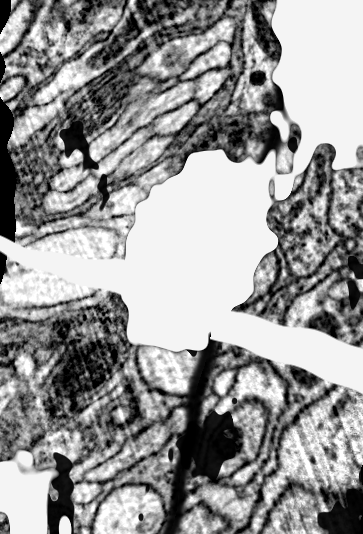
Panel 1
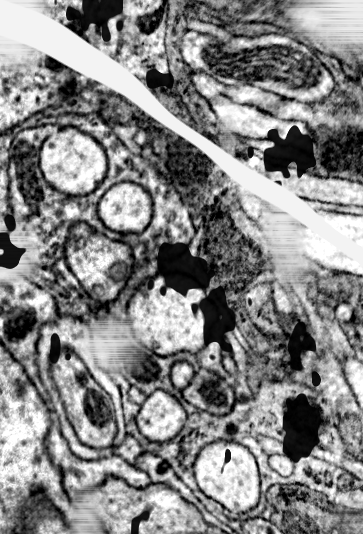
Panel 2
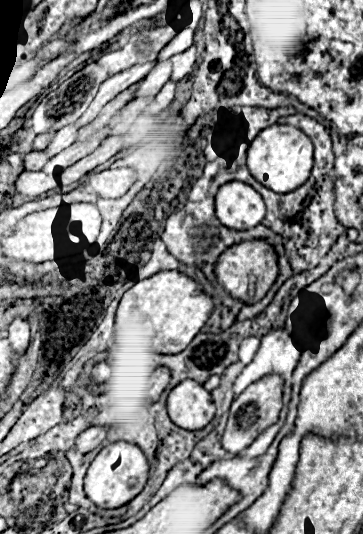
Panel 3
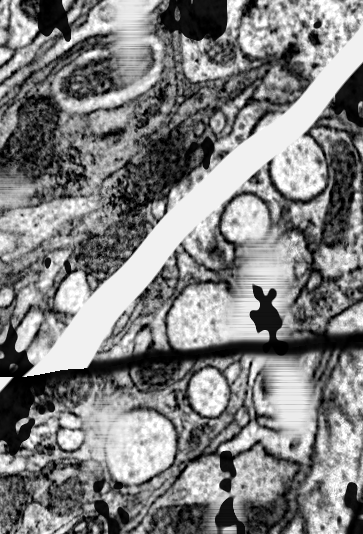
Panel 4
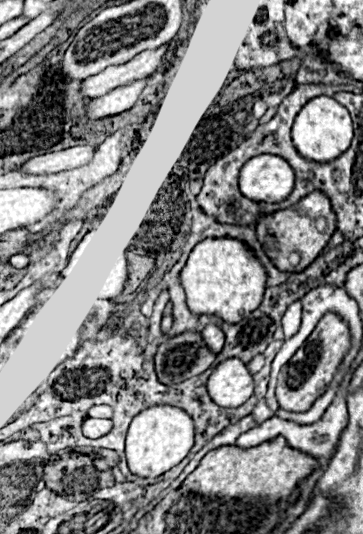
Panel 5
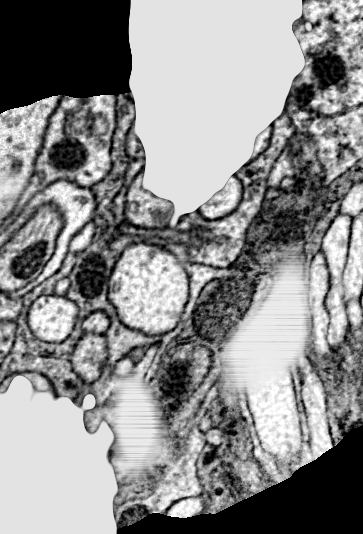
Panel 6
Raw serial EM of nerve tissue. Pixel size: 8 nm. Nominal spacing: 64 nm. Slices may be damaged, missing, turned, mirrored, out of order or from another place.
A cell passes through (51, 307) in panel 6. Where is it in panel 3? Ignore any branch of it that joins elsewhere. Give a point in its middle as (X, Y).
(190, 407)

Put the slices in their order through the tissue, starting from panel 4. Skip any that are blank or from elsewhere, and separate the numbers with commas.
4, 5, 2, 6, 1, 3

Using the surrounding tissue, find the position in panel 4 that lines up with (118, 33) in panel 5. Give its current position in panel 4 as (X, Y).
(105, 73)

